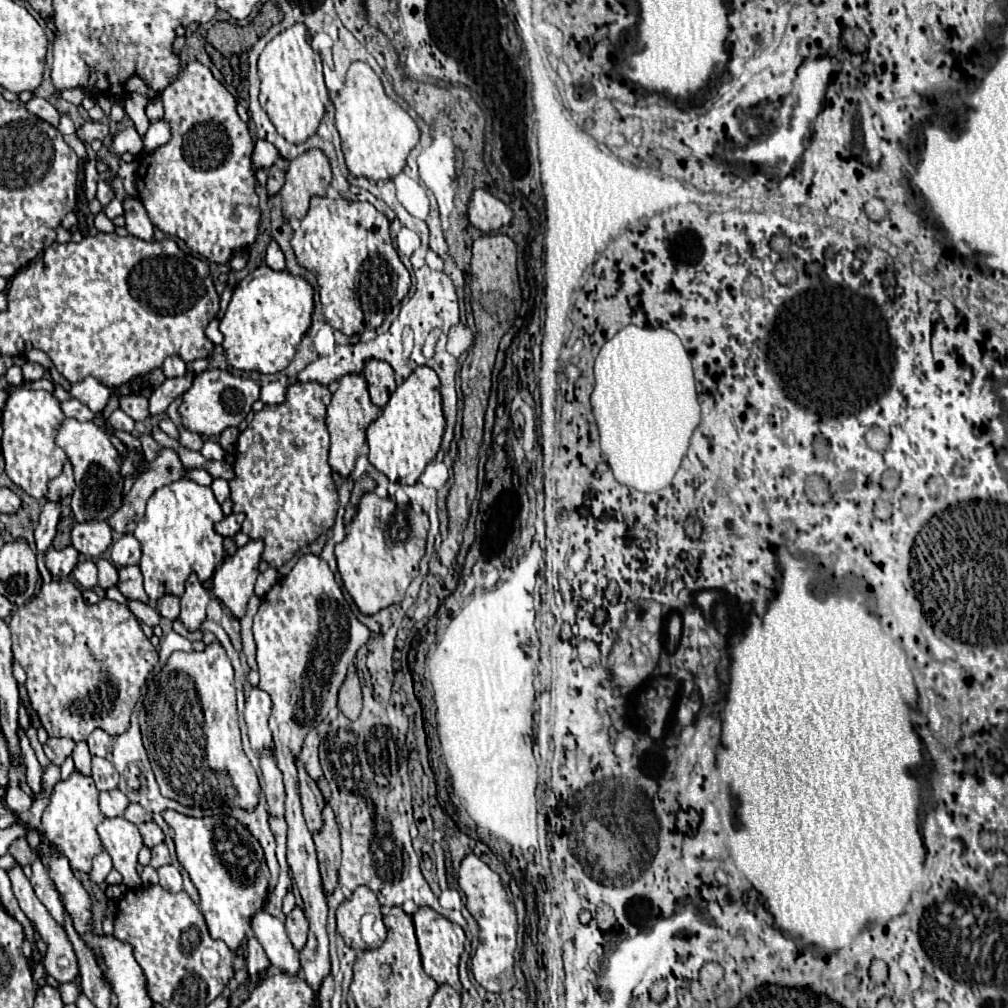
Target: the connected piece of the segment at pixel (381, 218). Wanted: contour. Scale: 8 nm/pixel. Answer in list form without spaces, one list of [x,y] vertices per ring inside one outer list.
[[[314,196],[310,200],[308,214],[300,220],[300,226],[294,230],[292,248],[300,266],[316,272],[318,276],[324,318],[346,336],[362,334],[364,330],[378,328],[384,316],[394,306],[398,306],[410,290],[410,274],[406,266],[400,262],[396,248],[392,246],[388,228],[390,228],[388,218],[382,212],[378,212],[370,202]]]

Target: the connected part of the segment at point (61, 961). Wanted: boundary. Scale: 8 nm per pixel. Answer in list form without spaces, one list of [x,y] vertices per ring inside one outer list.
[[[20,866],[12,868],[8,872],[8,876],[12,880],[12,890],[14,890],[14,896],[16,896],[18,904],[20,904],[20,908],[22,908],[22,912],[28,916],[28,920],[34,924],[36,932],[40,934],[40,938],[46,942],[46,956],[44,956],[44,968],[46,968],[46,972],[52,978],[56,978],[60,984],[74,982],[78,978],[78,960],[76,960],[76,954],[72,950],[72,944],[70,944],[68,936],[66,936],[64,928],[52,918],[52,914],[46,910],[46,906],[36,898],[34,890],[32,890],[28,878],[22,874],[22,868]]]

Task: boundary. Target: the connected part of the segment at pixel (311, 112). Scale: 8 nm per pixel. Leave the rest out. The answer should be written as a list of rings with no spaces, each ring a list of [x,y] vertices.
[[[302,22],[286,28],[266,44],[258,60],[258,76],[262,82],[260,104],[268,112],[276,130],[294,144],[300,144],[312,136],[324,116],[330,98],[322,76],[320,56],[312,48],[308,28]]]

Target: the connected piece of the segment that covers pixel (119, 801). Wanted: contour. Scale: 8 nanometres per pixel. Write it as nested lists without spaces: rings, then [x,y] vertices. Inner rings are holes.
[[[118,788],[110,790],[110,792],[102,792],[100,794],[100,810],[106,818],[116,818],[122,816],[124,810],[128,808],[128,798],[126,794],[122,794]]]

